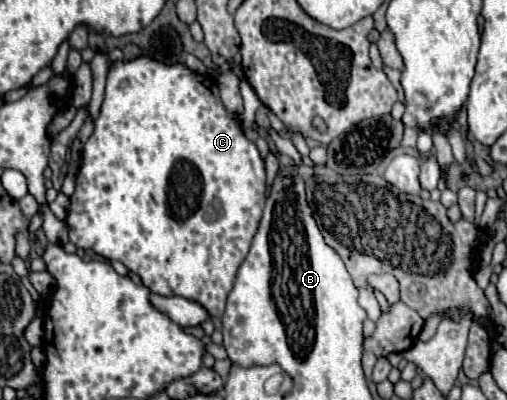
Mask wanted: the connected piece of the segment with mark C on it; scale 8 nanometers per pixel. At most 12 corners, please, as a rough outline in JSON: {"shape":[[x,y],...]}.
{"shape":[[117,61],[65,219],[221,317],[265,165],[217,81]]}

